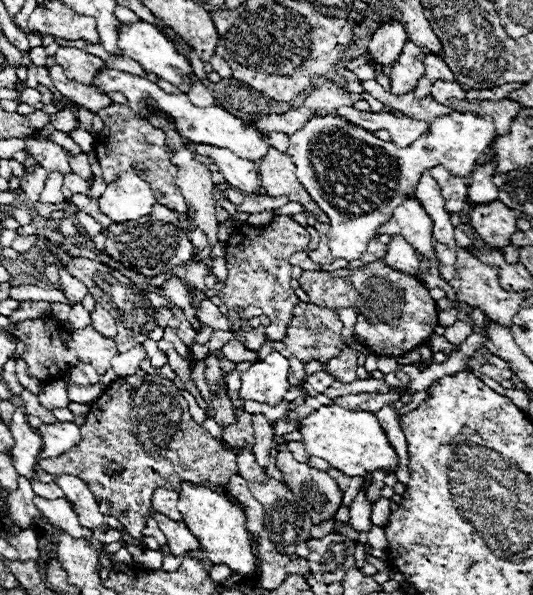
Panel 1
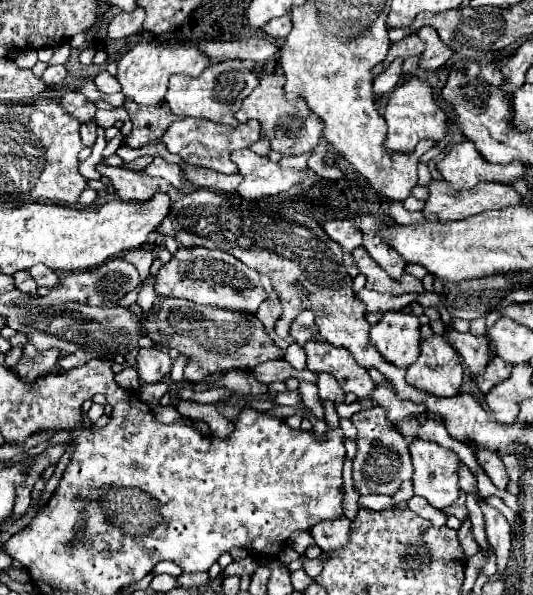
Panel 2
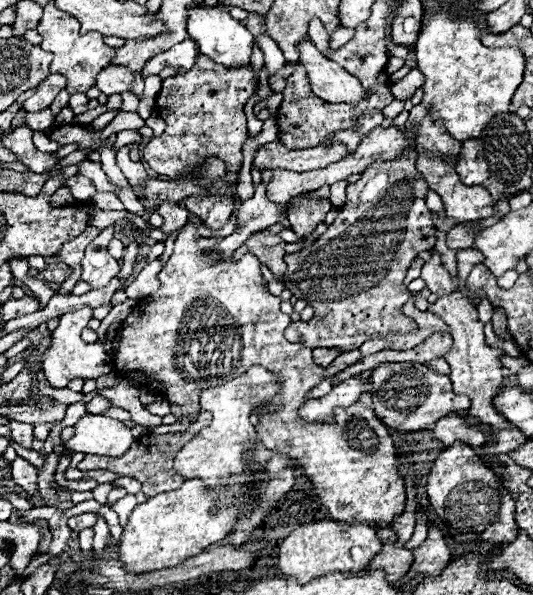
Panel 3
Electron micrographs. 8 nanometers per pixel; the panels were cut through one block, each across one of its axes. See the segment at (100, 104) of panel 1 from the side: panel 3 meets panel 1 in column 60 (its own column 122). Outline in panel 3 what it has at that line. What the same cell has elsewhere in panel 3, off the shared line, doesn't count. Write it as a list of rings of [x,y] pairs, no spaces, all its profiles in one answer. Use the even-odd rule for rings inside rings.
[[[108,66],[98,74],[98,82],[96,86],[106,94],[122,94],[128,92],[132,88],[132,72],[128,72],[128,68],[118,68],[118,66]]]

